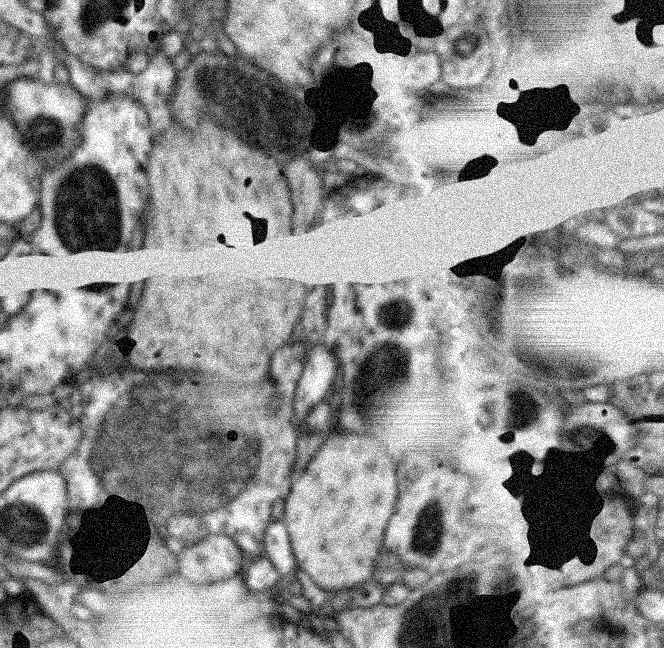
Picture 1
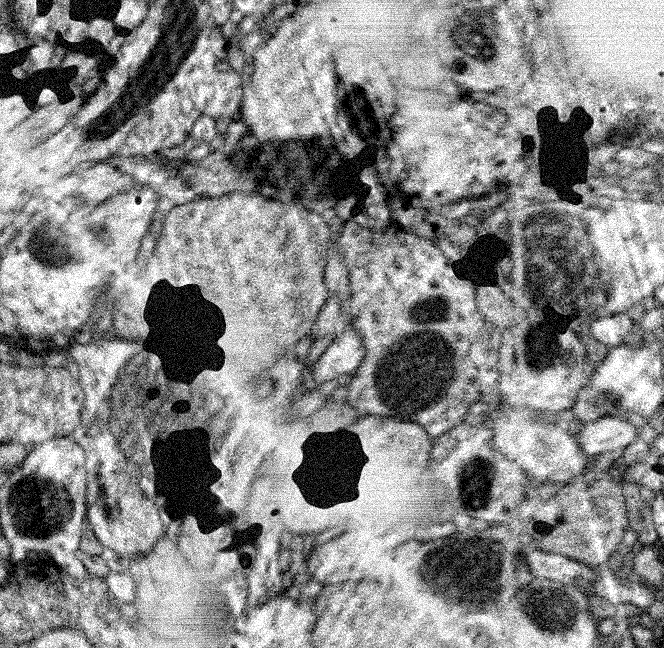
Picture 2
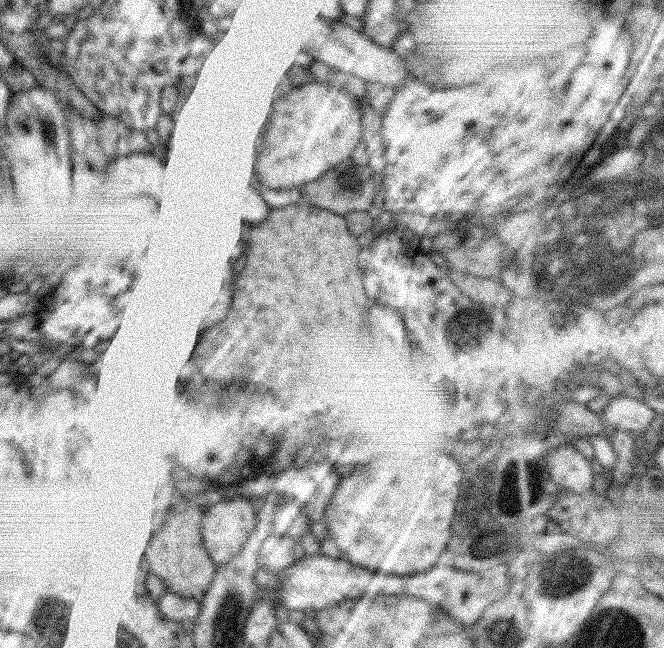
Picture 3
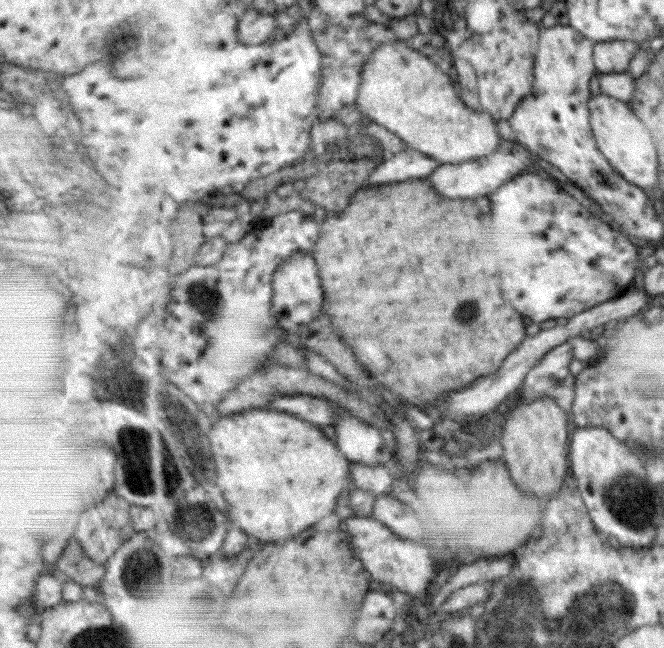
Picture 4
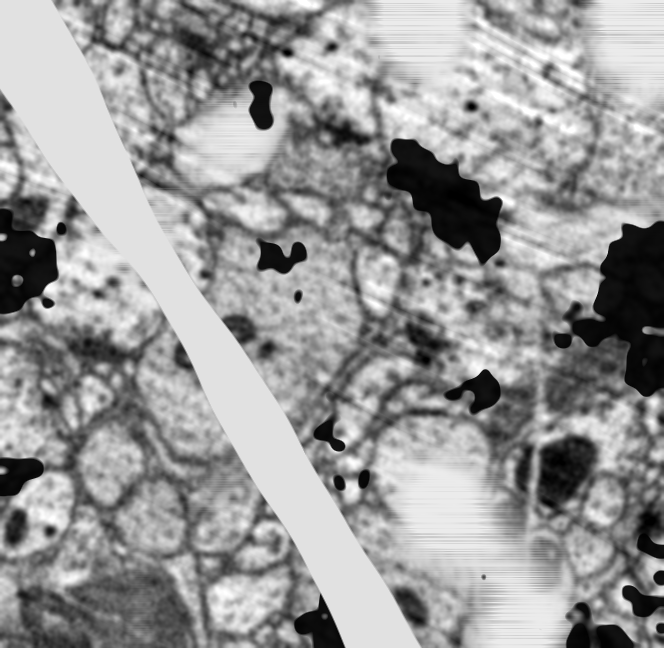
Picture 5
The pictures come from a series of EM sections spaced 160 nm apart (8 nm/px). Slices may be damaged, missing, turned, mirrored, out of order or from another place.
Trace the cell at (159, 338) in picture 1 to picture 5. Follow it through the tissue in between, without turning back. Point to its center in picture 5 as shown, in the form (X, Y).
(284, 313)

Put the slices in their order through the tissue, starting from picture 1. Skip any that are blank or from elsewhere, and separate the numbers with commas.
1, 2, 3, 4, 5

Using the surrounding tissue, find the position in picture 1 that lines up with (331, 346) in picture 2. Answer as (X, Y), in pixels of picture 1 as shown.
(317, 358)

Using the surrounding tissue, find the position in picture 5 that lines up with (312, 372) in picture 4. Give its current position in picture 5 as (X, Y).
(368, 372)

